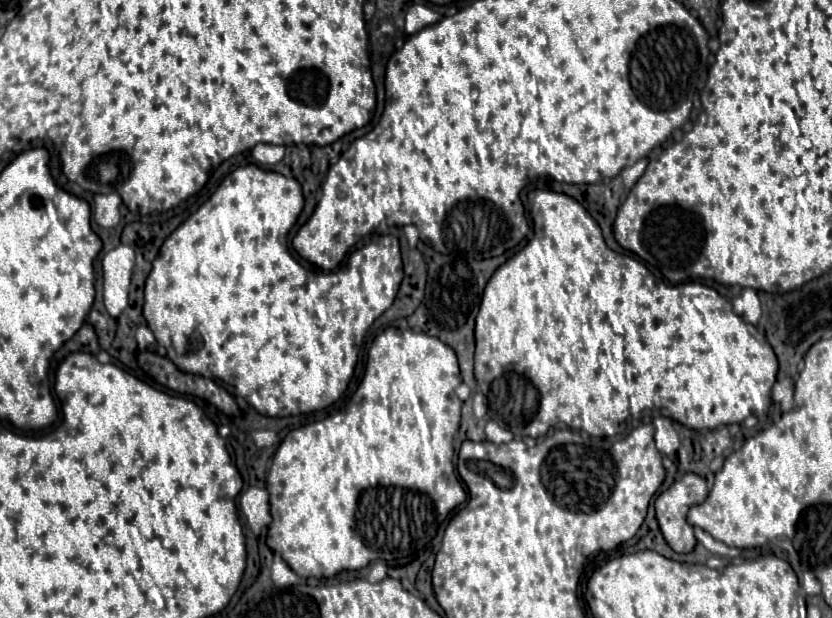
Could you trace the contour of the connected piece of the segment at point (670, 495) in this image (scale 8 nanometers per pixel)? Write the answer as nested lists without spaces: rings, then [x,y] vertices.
[[[685,474],[673,482],[671,488],[661,492],[655,500],[657,522],[665,536],[665,542],[679,554],[693,552],[697,540],[693,526],[687,524],[687,512],[701,504],[709,494],[705,478],[697,474]]]

